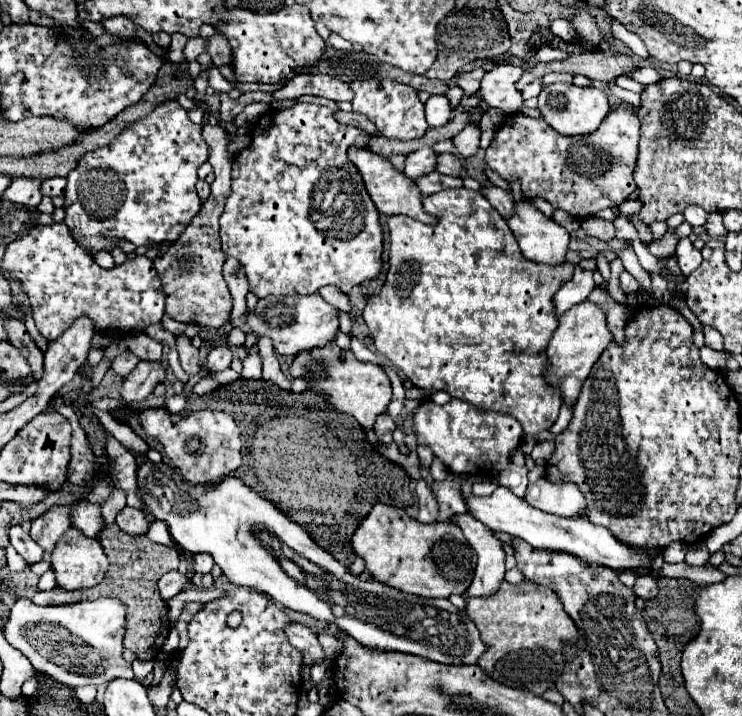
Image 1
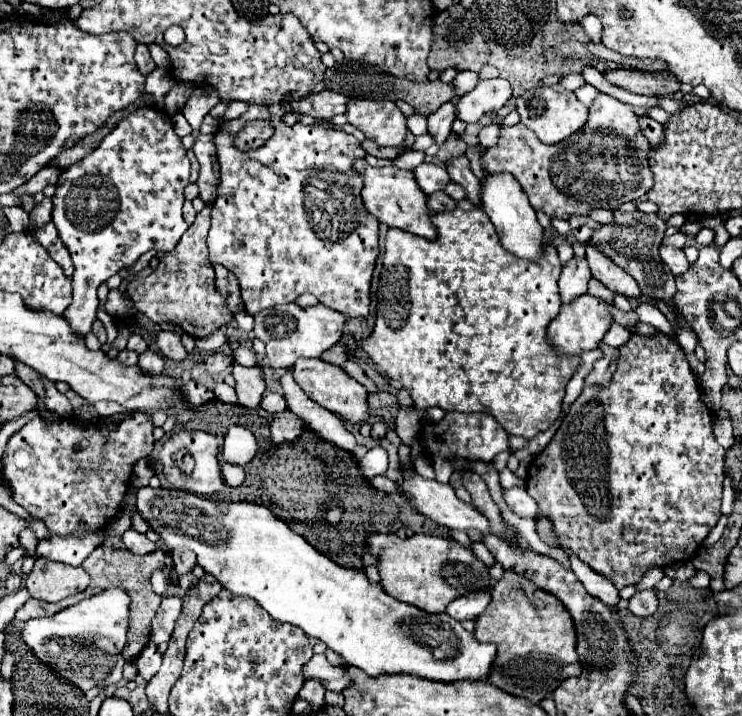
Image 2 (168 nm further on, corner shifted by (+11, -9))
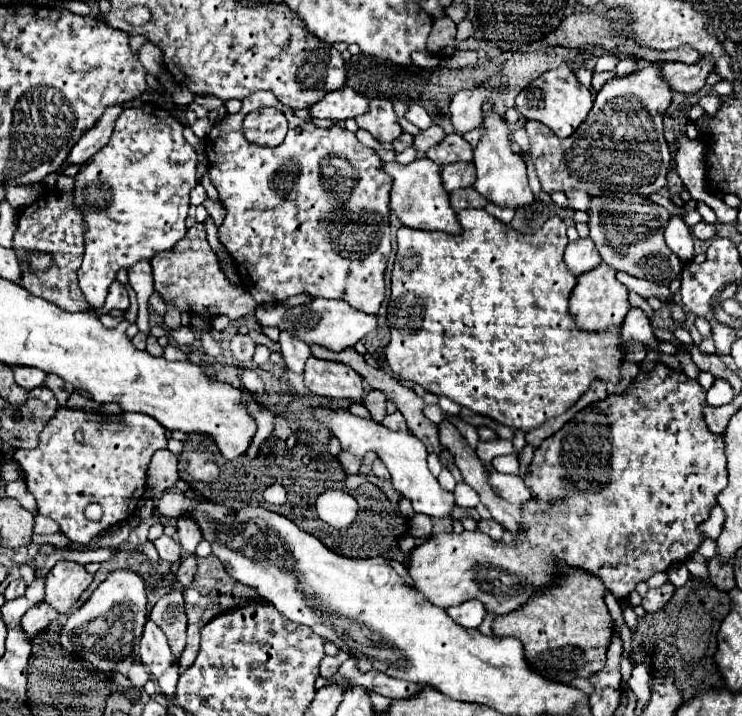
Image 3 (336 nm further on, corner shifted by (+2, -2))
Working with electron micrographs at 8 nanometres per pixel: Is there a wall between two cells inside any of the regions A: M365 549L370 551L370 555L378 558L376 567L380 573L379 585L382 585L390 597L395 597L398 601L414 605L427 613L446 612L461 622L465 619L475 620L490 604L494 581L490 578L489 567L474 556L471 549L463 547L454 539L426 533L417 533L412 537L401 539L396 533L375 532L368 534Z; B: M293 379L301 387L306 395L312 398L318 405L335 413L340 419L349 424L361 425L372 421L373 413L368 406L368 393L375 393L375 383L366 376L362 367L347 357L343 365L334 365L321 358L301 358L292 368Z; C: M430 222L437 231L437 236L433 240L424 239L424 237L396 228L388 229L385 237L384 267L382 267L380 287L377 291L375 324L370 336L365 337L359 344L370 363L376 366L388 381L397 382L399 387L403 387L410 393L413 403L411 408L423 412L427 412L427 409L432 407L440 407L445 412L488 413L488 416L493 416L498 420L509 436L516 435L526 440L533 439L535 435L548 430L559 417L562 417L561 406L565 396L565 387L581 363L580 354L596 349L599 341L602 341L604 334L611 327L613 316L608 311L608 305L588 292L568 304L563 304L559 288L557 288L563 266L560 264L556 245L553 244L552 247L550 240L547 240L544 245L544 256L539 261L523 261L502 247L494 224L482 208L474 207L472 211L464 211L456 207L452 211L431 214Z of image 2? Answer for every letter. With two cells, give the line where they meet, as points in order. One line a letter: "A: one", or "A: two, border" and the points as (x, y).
A: two, border (490, 588), (485, 586), (457, 596), (445, 607), (445, 611)
B: two, border (340, 368), (343, 368), (353, 376), (369, 392)
C: two, border (563, 304), (547, 325), (545, 337), (560, 355), (579, 356)

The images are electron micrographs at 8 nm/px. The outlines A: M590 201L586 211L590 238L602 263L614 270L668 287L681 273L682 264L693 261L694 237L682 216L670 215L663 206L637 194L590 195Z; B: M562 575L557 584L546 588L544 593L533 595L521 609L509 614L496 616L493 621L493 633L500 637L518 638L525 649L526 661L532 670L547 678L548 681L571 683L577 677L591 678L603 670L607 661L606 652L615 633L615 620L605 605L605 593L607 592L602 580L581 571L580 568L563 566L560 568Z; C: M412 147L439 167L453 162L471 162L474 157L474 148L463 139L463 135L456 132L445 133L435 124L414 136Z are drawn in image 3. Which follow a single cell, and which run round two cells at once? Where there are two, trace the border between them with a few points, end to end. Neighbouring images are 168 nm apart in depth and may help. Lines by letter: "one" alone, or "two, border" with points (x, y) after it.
A: two, border (670, 215), (663, 230), (664, 242), (683, 263)
B: one
C: two, border (445, 133), (441, 141), (430, 146), (422, 153)

